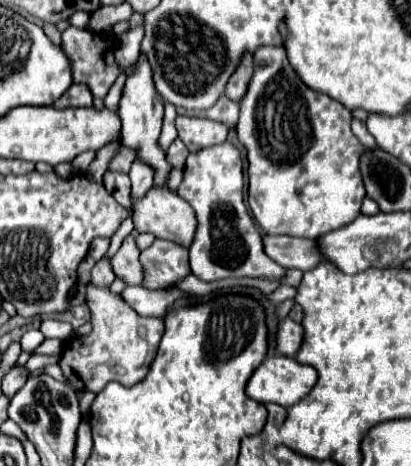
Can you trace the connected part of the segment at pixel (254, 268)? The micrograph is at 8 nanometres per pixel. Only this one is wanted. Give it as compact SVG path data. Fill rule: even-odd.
M231 142L189 154L177 194L185 198L197 214L197 230L189 256L191 272L201 280L281 278L285 274L285 268L275 264L263 252L263 238L243 202L243 186L243 158Z

